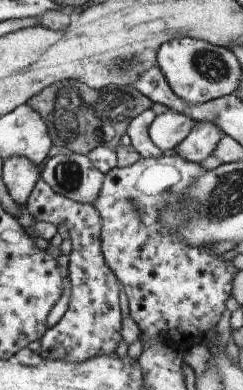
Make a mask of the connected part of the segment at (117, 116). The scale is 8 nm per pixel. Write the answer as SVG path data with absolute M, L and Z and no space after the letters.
M73 79L46 86L26 103L43 117L52 141L59 149L80 154L91 152L91 149L94 149L96 145L118 146L123 140L128 124L131 124L132 117L139 116L139 112L143 112L143 108L152 107L151 100L147 100L147 96L139 96L139 91L134 86L105 87L96 91L89 88L85 83Z

